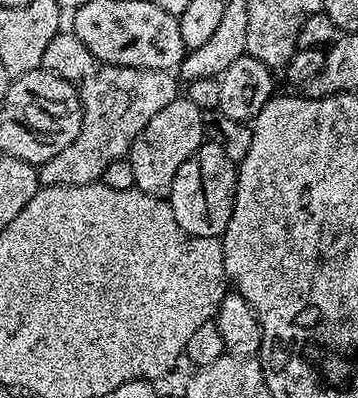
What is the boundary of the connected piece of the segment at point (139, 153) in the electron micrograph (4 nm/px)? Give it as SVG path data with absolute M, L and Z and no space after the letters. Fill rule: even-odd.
M179 97L172 101L172 105L160 109L160 113L156 113L156 117L152 117L152 121L148 121L148 125L144 125L144 129L140 129L140 133L132 141L128 156L132 165L134 186L138 190L159 197L169 196L172 181L176 181L176 173L180 170L180 165L184 165L184 161L188 161L188 157L192 157L196 153L196 149L204 142L202 113L199 107L192 105L190 99Z

